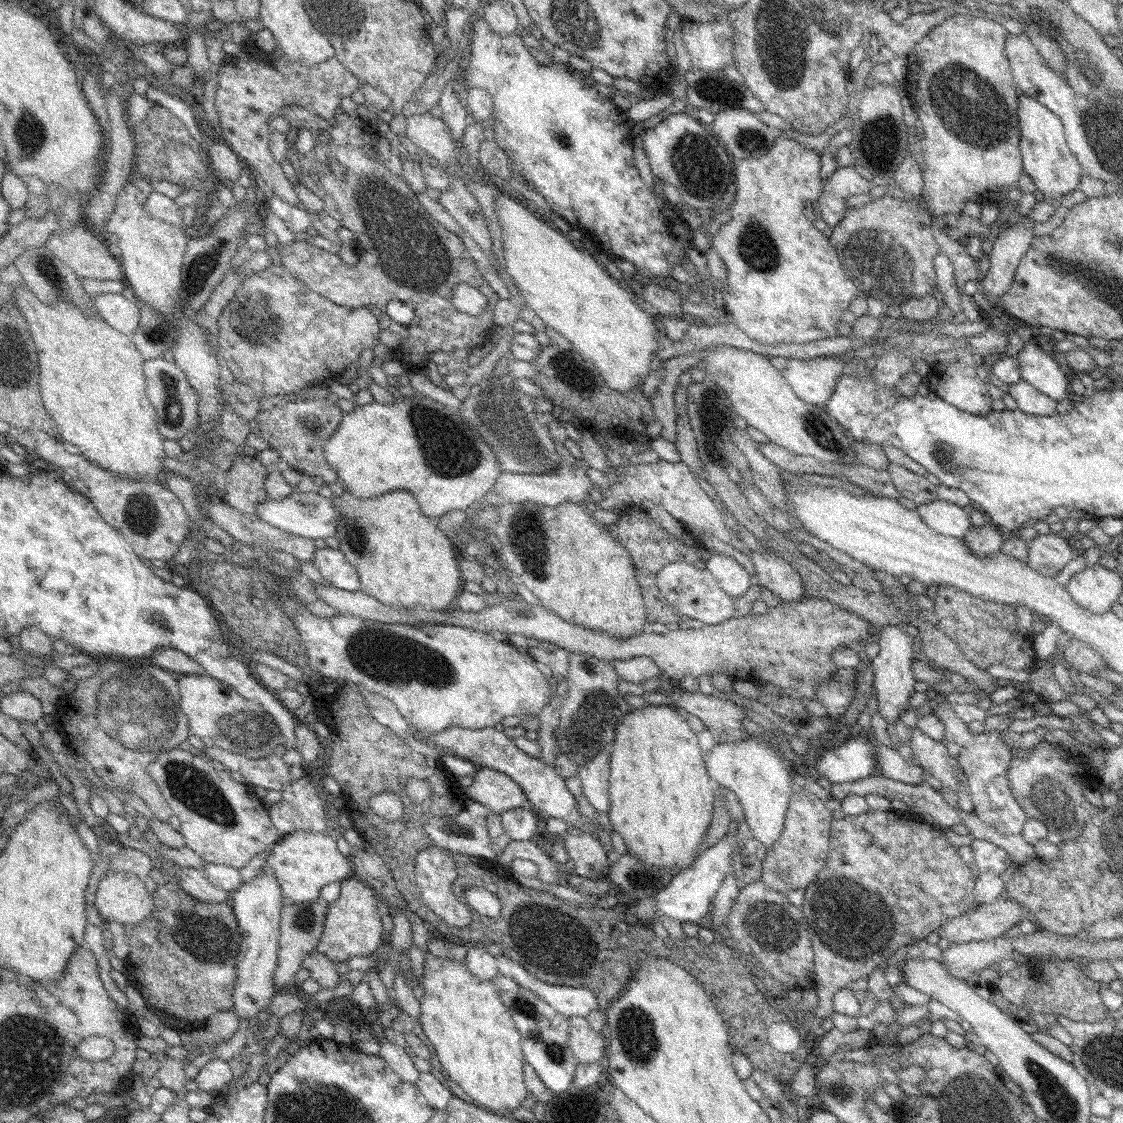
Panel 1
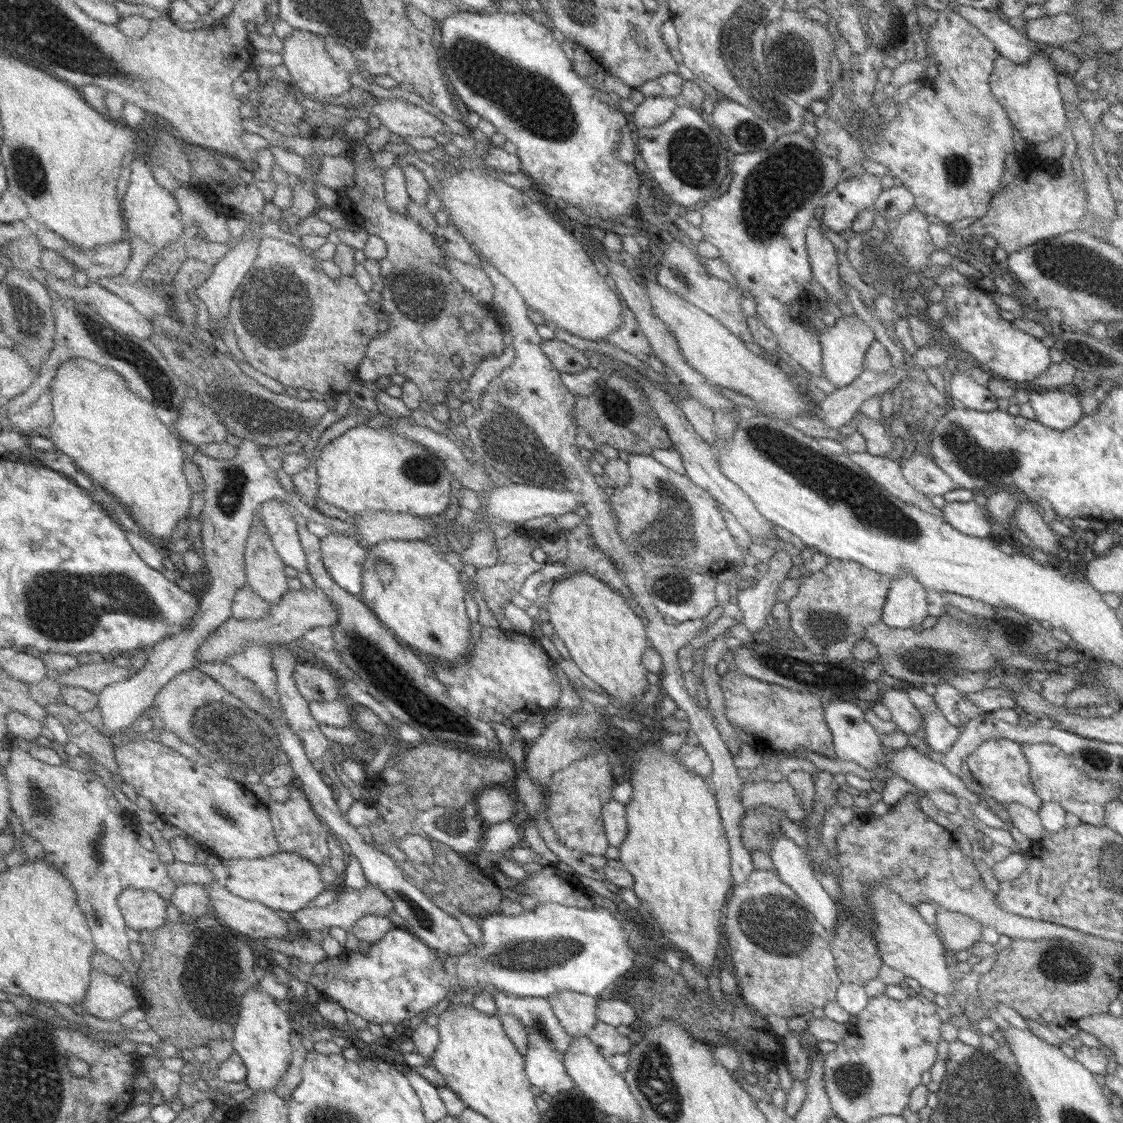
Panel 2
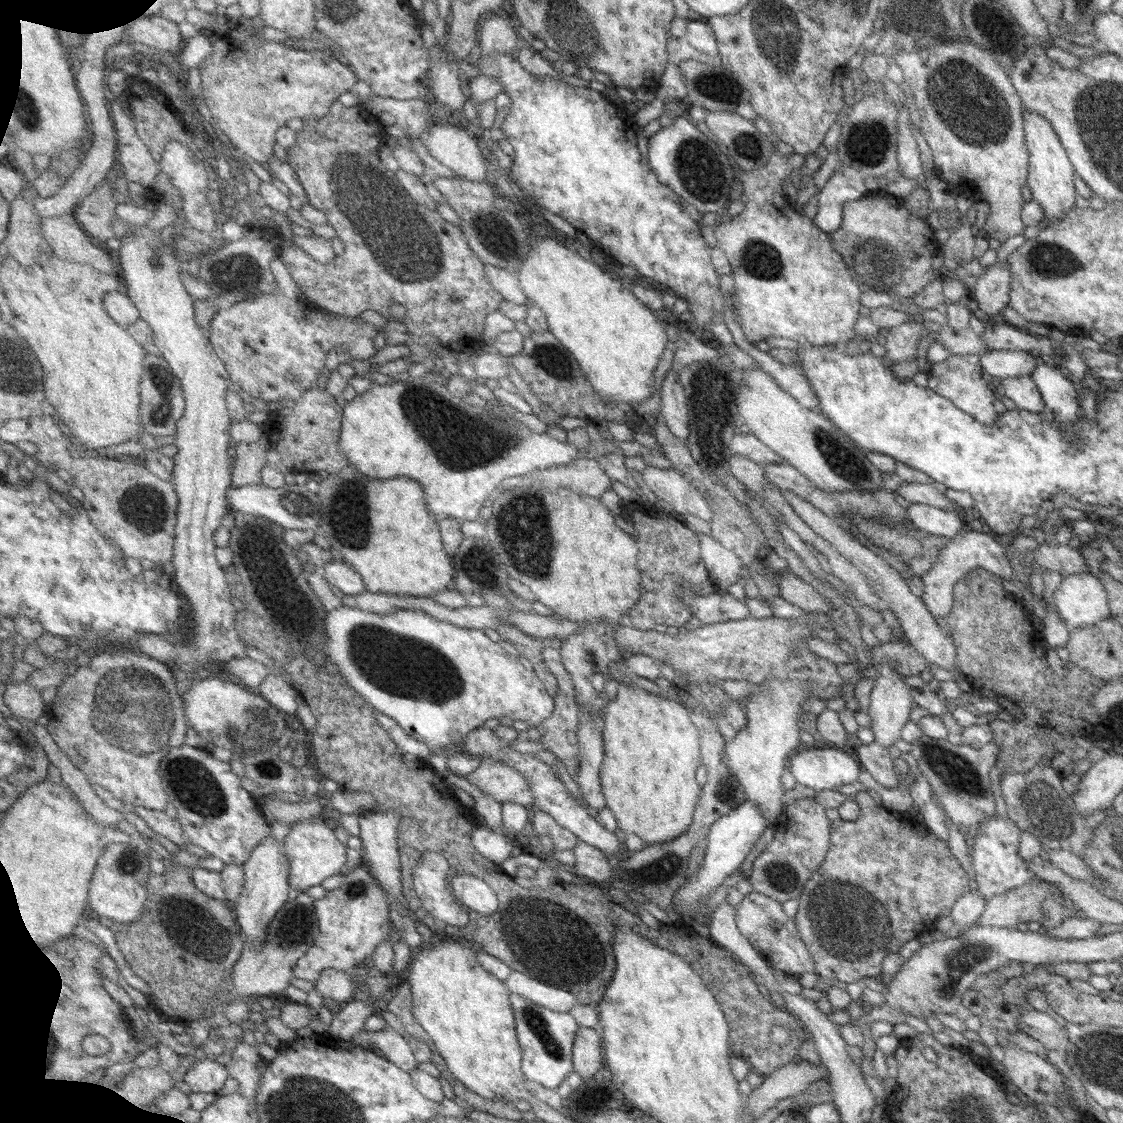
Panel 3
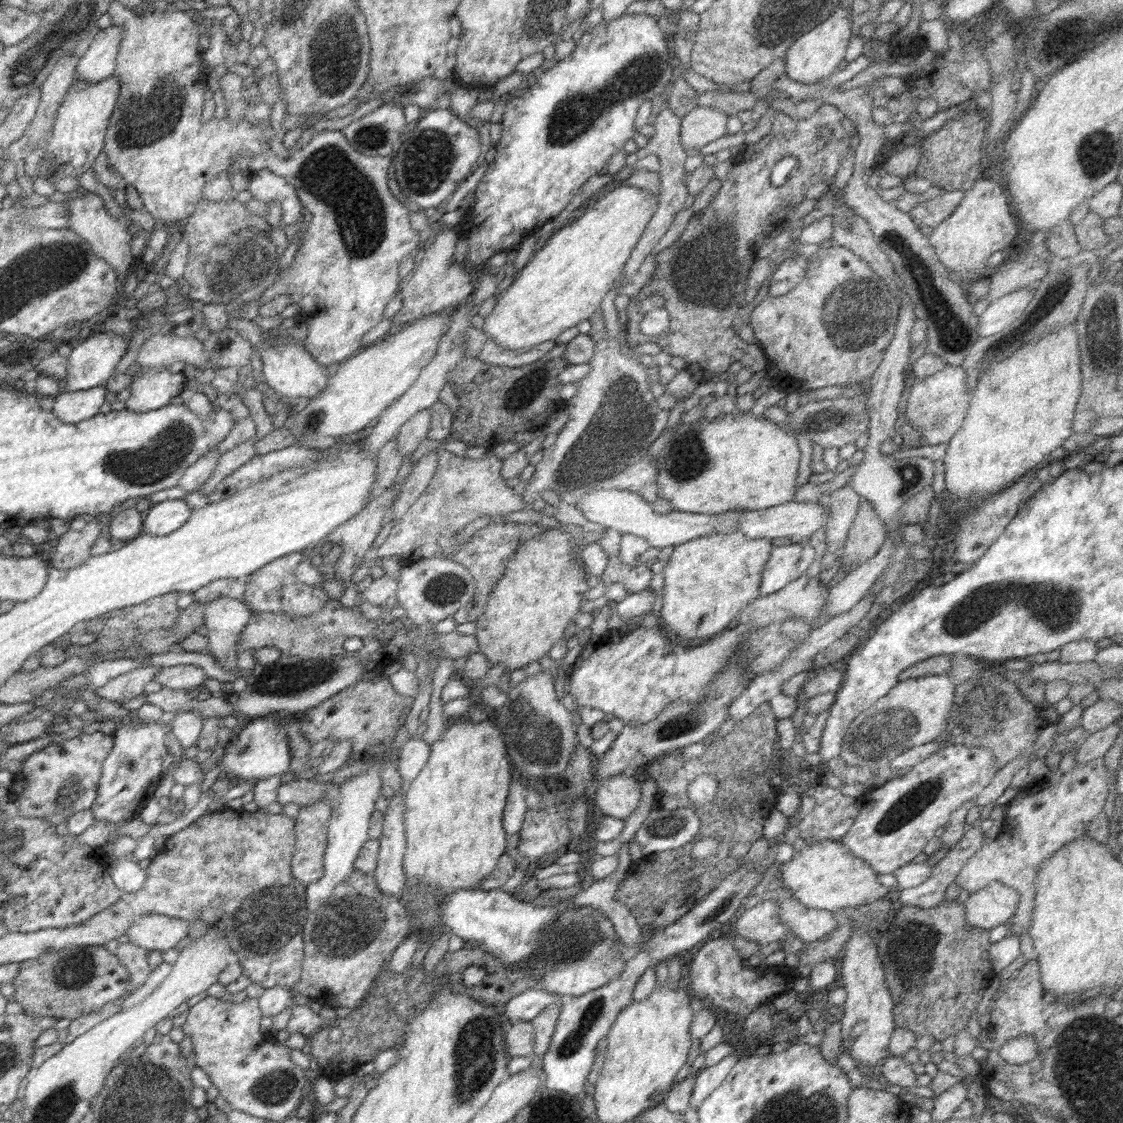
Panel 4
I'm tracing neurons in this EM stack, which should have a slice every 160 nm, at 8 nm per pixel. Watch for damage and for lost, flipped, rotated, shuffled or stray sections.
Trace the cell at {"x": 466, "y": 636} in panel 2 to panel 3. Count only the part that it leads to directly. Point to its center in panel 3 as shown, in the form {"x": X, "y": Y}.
{"x": 383, "y": 530}

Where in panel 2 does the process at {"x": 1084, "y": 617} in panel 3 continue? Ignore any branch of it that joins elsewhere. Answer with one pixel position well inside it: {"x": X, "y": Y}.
{"x": 1116, "y": 571}

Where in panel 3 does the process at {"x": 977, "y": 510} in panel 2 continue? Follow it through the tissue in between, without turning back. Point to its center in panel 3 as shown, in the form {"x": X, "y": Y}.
{"x": 940, "y": 523}

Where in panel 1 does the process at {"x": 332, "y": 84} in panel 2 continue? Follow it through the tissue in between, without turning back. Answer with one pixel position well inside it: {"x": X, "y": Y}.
{"x": 283, "y": 13}

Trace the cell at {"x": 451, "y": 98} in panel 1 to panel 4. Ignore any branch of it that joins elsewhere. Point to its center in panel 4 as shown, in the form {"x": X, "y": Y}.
{"x": 664, "y": 145}

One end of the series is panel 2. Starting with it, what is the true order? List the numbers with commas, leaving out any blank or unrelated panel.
2, 4, 1, 3

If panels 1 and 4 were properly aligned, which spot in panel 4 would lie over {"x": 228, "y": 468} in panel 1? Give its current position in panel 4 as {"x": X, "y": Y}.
{"x": 894, "y": 468}

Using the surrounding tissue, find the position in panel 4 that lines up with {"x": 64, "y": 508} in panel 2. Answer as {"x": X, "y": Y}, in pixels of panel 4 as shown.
{"x": 1058, "y": 508}

